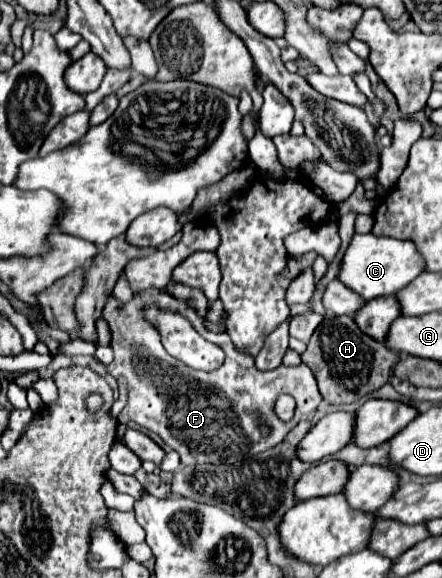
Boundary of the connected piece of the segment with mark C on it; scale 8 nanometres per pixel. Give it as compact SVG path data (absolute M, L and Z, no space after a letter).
M354 234L348 250L344 252L338 280L348 286L352 292L360 294L364 300L372 300L378 296L396 294L408 282L412 282L424 270L424 260L420 258L416 246L412 242L374 236L374 234Z

